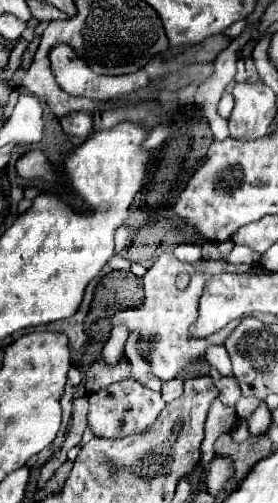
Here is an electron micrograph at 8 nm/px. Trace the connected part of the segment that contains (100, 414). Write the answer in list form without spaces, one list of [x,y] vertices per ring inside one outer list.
[[[134,378],[120,380],[116,384],[106,386],[104,390],[90,394],[90,412],[88,412],[88,424],[92,432],[100,438],[122,438],[136,432],[144,432],[148,426],[154,424],[158,414],[164,410],[166,402],[162,400],[160,392],[154,392]]]

